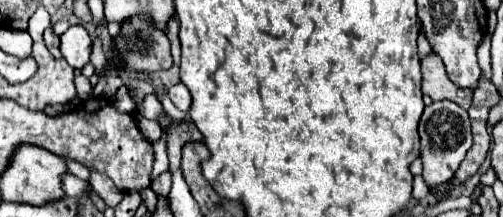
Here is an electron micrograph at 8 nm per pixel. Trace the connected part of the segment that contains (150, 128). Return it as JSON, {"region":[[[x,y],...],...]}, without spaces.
{"region":[[[132,110],[132,116],[136,118],[136,124],[138,124],[140,132],[142,132],[150,142],[160,140],[160,136],[162,136],[162,128],[160,128],[160,124],[158,124],[158,122],[148,120],[148,118],[142,118],[136,110]]]}

